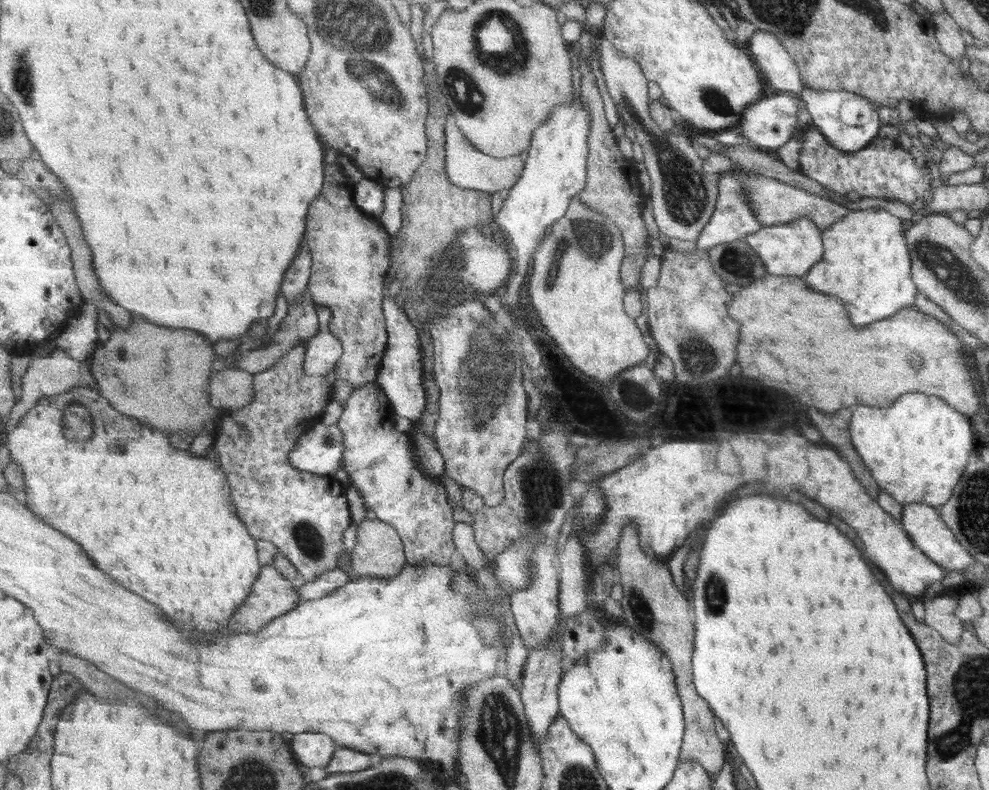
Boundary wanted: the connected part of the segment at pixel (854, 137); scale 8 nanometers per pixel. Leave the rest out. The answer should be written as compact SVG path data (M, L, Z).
M805 87L799 99L805 102L809 122L825 138L826 142L836 150L856 152L868 145L880 126L876 106L871 105L863 96L847 91L817 91Z

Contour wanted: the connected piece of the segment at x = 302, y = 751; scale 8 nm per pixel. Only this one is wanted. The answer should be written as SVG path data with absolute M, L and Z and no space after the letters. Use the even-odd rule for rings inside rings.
M315 731L296 734L289 742L300 763L308 768L326 768L338 749L334 738Z

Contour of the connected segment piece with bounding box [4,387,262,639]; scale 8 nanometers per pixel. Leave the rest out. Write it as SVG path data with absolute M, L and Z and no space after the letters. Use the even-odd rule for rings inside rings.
M79 387L79 390L73 390L65 396L65 404L79 404L84 406L92 414L95 424L95 433L89 439L80 441L71 441L63 433L63 414L66 413L67 406L55 406L55 396L41 397L38 405L23 417L23 420L11 432L7 433L4 445L10 451L10 458L15 459L19 465L23 466L25 471L25 484L27 494L27 502L25 503L40 518L51 524L56 530L63 530L65 534L69 534L71 538L75 538L99 564L101 570L105 570L107 574L115 576L117 581L123 586L127 586L129 590L141 594L143 598L147 598L149 602L157 604L176 626L187 631L189 635L195 634L193 637L212 636L218 634L217 627L220 625L228 627L230 618L235 616L235 611L243 605L243 601L251 596L255 581L259 578L259 570L261 563L258 552L258 540L251 535L244 521L239 517L238 507L234 504L234 499L230 490L230 479L227 478L226 471L223 470L220 462L209 462L207 458L187 450L179 450L171 446L168 433L155 429L149 425L145 425L143 421L137 417L123 414L119 412L113 404L109 403L109 399L102 395L99 389L93 387Z

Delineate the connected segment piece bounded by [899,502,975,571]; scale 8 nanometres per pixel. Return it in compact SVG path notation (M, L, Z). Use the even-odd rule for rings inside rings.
M907 502L902 505L902 514L900 517L902 529L907 533L911 542L916 548L936 565L943 567L945 570L966 570L970 564L973 564L970 555L955 540L954 534L945 527L941 521L937 508L932 508L923 502Z

